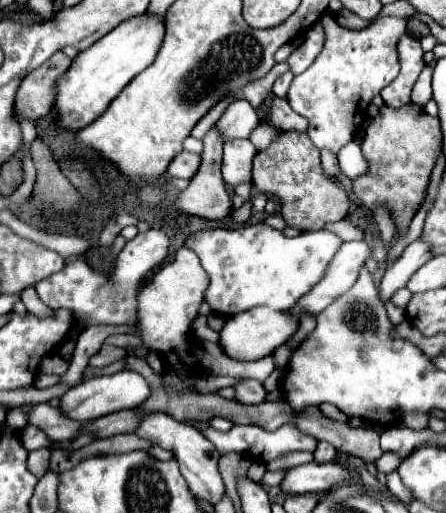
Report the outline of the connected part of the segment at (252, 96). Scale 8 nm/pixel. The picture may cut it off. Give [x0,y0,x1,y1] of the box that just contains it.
[239,63,289,107]

